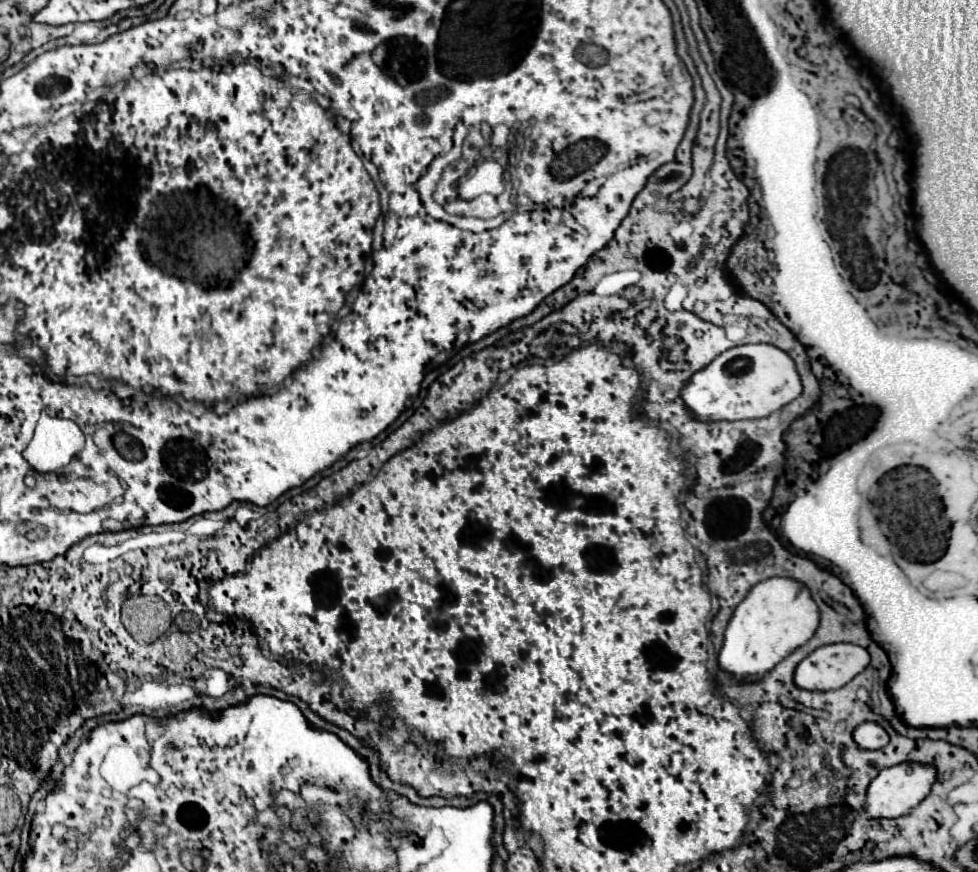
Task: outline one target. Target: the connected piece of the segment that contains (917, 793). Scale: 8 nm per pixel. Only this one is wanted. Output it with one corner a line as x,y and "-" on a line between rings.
897,764
891,768
883,768
879,776
869,784
865,798
865,816
869,818
901,818
929,794
935,782
935,768
921,764

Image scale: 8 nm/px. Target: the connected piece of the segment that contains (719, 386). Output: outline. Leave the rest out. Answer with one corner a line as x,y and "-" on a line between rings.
769,344
735,346
695,372
681,388
681,400
699,422
735,422
765,418
801,394
801,380
791,356

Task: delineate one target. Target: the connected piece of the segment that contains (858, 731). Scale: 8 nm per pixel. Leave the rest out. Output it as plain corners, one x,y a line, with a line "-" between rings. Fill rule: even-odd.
863,722
853,730
853,740
861,750
877,750
889,742
889,736
879,724

